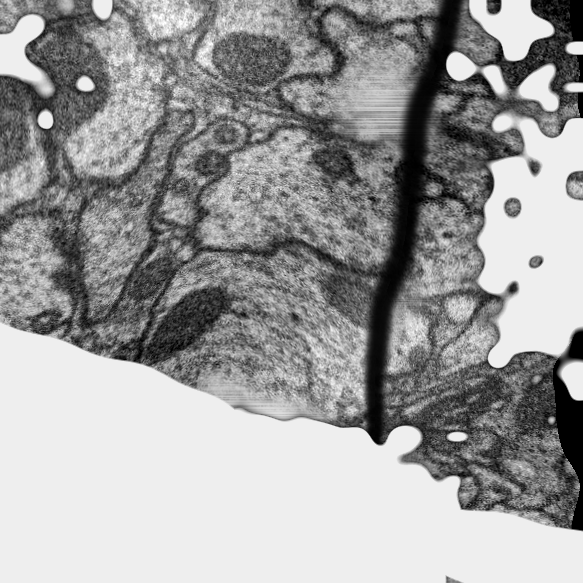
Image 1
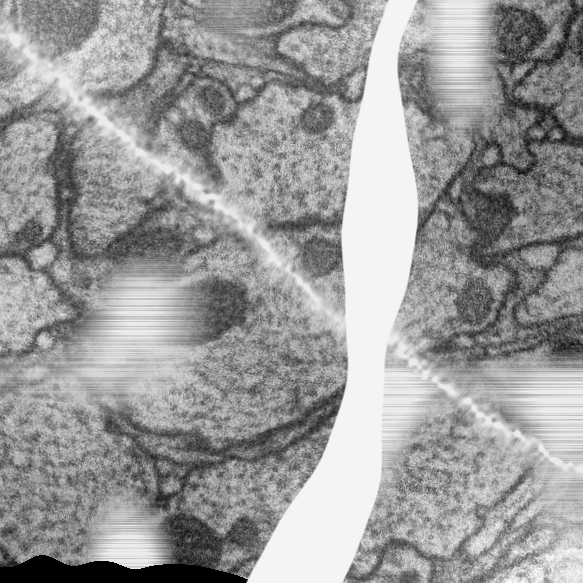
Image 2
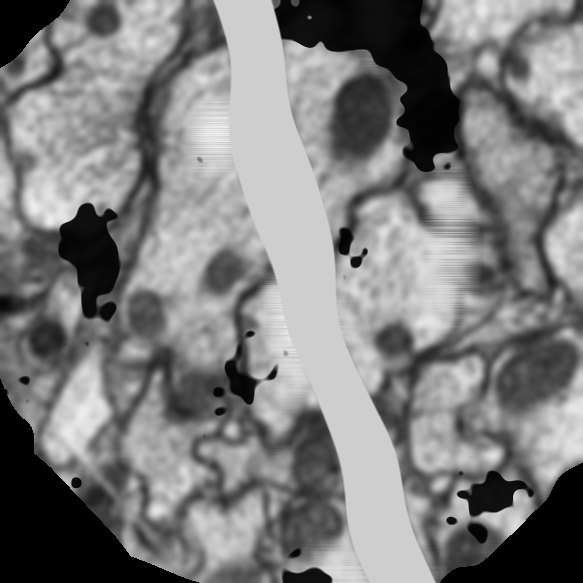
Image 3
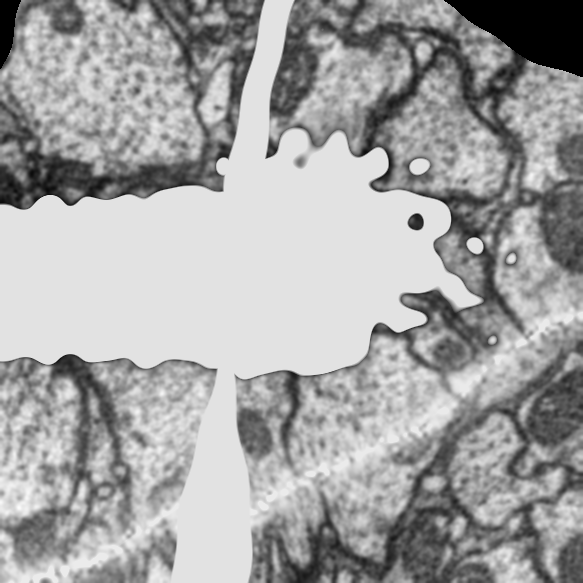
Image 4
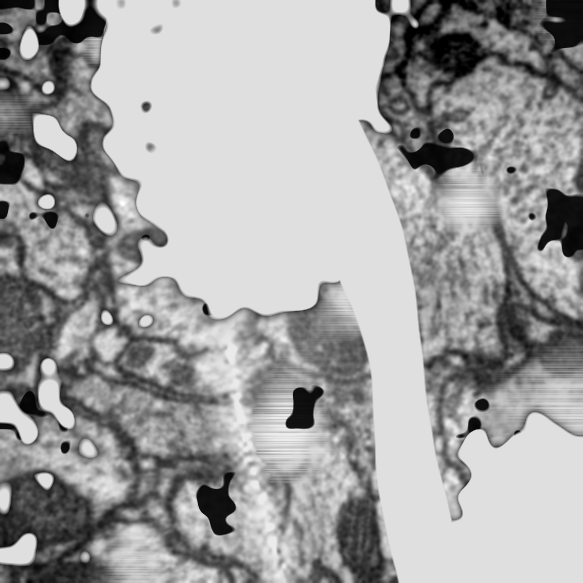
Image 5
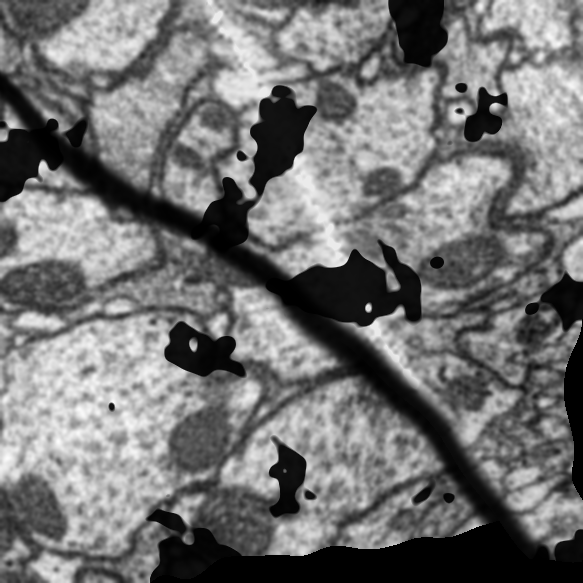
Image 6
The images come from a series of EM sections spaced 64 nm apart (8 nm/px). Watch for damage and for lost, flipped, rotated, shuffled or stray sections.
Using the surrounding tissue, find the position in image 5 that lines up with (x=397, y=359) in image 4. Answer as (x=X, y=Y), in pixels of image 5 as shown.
(x=179, y=332)

